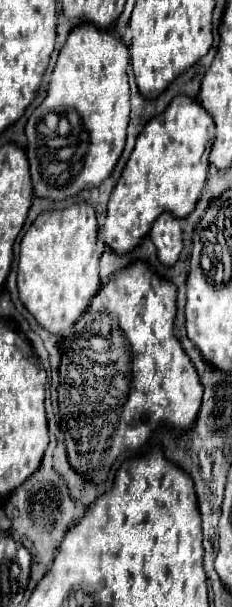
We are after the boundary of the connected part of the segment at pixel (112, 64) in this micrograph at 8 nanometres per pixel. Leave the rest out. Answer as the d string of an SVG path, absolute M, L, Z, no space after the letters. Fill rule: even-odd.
M91 23L75 27L59 51L59 59L47 89L45 101L33 111L27 121L27 159L31 167L33 193L43 199L63 201L77 195L83 189L99 187L115 169L127 139L129 123L129 83L127 83L129 51L125 43L111 35L111 31L99 31Z

